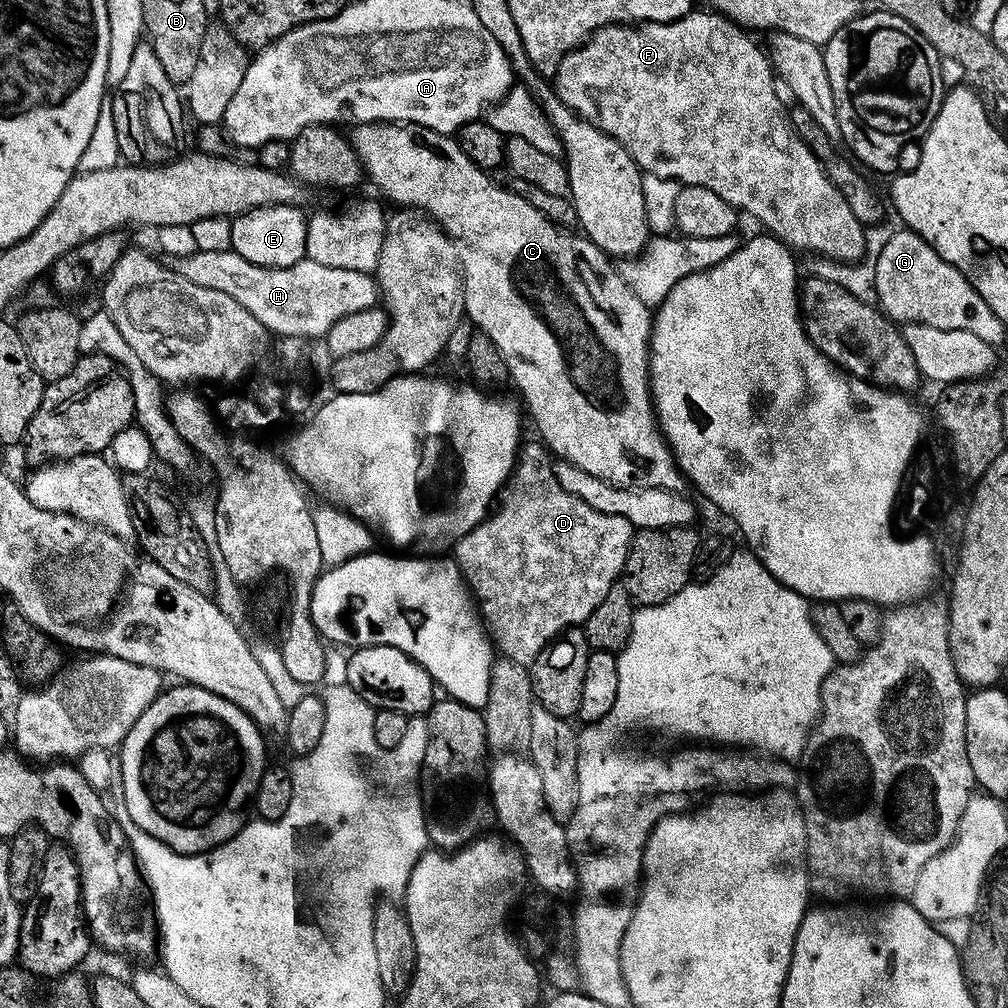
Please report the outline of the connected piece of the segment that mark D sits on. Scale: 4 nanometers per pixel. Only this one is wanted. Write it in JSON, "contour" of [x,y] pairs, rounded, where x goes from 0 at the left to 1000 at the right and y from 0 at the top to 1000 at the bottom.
{"contour":[[[531,439],[519,445],[495,497],[496,505],[494,500],[470,526],[455,533],[450,549],[484,630],[501,652],[521,661],[560,624],[578,620],[592,601],[606,592],[607,578],[616,574],[629,531],[628,520],[621,513],[595,509],[567,491],[544,461],[541,441]]]}

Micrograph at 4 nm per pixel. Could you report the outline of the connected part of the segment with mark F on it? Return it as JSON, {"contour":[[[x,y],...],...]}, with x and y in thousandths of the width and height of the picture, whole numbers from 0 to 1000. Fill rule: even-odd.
{"contour":[[[688,10],[677,18],[665,22],[649,22],[648,24],[632,24],[624,26],[621,24],[602,24],[588,32],[585,39],[578,46],[563,52],[556,59],[555,65],[550,72],[550,90],[556,96],[556,100],[565,105],[578,119],[584,119],[588,125],[595,130],[605,133],[617,146],[629,157],[629,161],[635,166],[635,170],[645,174],[652,174],[654,177],[669,178],[676,185],[696,185],[700,188],[708,188],[712,196],[716,196],[735,211],[743,210],[754,222],[759,222],[761,229],[770,237],[778,239],[783,246],[803,246],[814,255],[831,258],[839,262],[848,262],[859,254],[861,235],[859,226],[853,222],[847,214],[839,196],[829,187],[827,180],[822,175],[822,168],[817,160],[806,151],[801,141],[790,132],[785,123],[783,108],[772,99],[768,91],[770,75],[766,66],[766,61],[758,52],[745,40],[743,33],[735,28],[733,24],[727,23],[721,17],[706,10],[693,12]]]}

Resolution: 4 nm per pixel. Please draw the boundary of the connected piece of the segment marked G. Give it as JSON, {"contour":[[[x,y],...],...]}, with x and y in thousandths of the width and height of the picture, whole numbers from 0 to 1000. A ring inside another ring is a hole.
{"contour":[[[904,228],[886,229],[885,234],[875,244],[875,248],[867,255],[867,284],[869,285],[869,302],[874,310],[886,319],[899,321],[918,321],[931,323],[931,327],[962,327],[962,331],[970,331],[974,339],[992,343],[996,337],[998,324],[982,304],[974,298],[966,284],[962,282],[951,268],[938,260],[909,230]]]}

